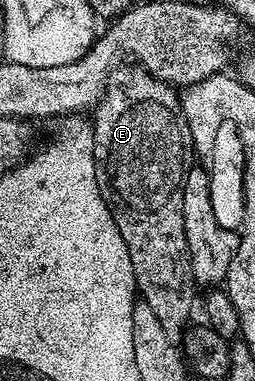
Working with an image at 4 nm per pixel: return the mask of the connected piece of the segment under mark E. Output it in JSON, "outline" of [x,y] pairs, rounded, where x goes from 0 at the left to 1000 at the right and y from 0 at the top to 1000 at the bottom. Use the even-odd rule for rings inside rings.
{"outline":[[[494,176],[447,181],[431,213],[416,218],[416,244],[361,294],[384,486],[392,509],[471,604],[471,625],[486,625],[486,646],[502,646],[533,766],[553,795],[596,803],[596,824],[627,835],[627,856],[643,856],[659,887],[698,898],[710,895],[710,882],[718,890],[749,848],[745,816],[761,808],[761,756],[769,759],[714,559],[714,472],[729,465],[737,438],[729,320],[714,312],[702,244],[671,223],[639,220],[631,210],[588,197],[569,176]]]}

